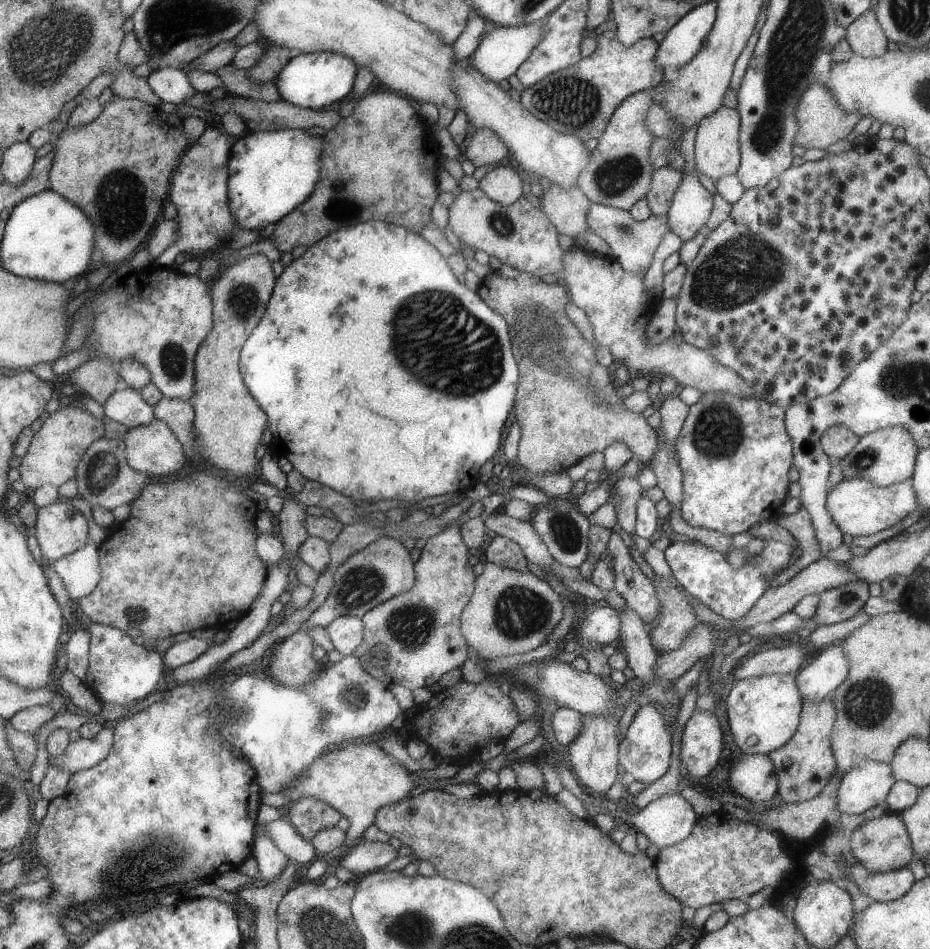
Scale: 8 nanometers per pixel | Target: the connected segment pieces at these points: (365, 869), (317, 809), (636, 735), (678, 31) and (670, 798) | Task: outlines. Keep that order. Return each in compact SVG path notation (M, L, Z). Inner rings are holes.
M363 842L354 846L350 852L340 860L340 867L344 867L356 876L376 872L386 864L398 860L399 850L393 848L390 843Z
M303 797L288 804L287 813L290 822L306 842L311 842L322 828L338 826L342 818L341 812L332 808L330 804L312 797Z
M643 702L632 719L627 733L620 741L619 766L629 779L650 785L666 774L672 762L672 728L664 720L660 708L654 702Z
M710 1L693 8L676 23L660 43L660 53L654 62L665 68L683 67L702 50L703 41L711 34L718 14L718 1Z
M678 791L656 798L628 820L633 830L643 832L652 844L664 850L686 840L697 817L692 804Z

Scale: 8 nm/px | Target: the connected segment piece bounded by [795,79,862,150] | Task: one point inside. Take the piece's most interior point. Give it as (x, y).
(822, 122)

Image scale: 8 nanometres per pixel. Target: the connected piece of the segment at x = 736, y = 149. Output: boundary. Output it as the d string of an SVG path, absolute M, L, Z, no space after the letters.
M720 106L714 114L702 118L696 133L695 160L696 169L700 174L720 180L722 176L737 174L738 166L742 162L742 149L738 144L738 132L742 130L742 117L736 110Z

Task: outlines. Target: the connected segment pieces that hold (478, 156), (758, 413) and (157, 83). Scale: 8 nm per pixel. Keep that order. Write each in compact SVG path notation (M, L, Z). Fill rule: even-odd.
M477 128L466 148L466 156L479 168L488 165L488 162L502 162L506 156L510 156L510 152L496 132L492 132L490 128Z
M707 392L688 409L676 438L678 465L683 474L681 516L694 528L739 535L760 520L776 520L788 492L788 472L794 460L786 424L786 409L762 398L740 398L728 392Z
M162 66L161 69L152 71L146 81L156 96L170 104L186 102L194 92L197 92L190 84L188 73L184 69Z

